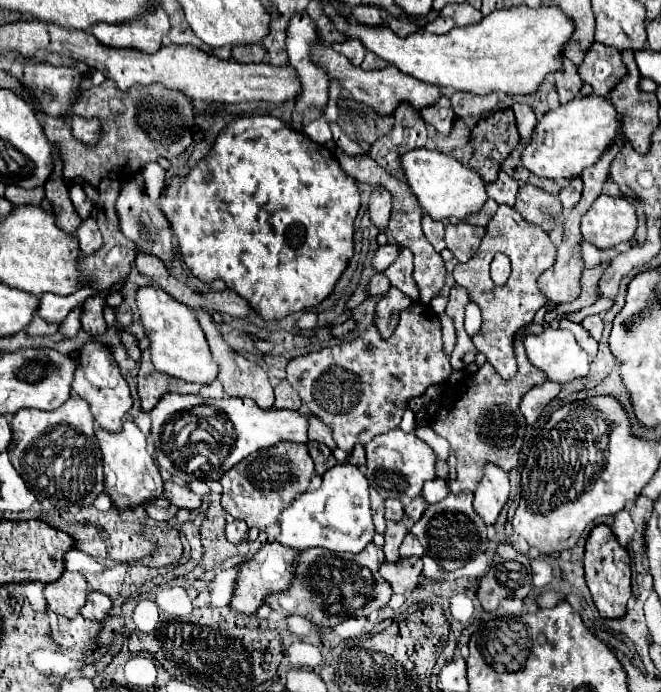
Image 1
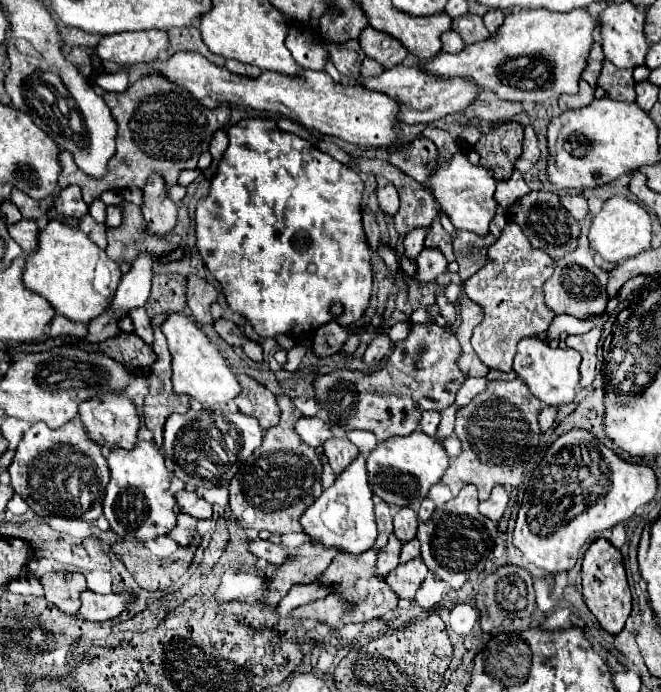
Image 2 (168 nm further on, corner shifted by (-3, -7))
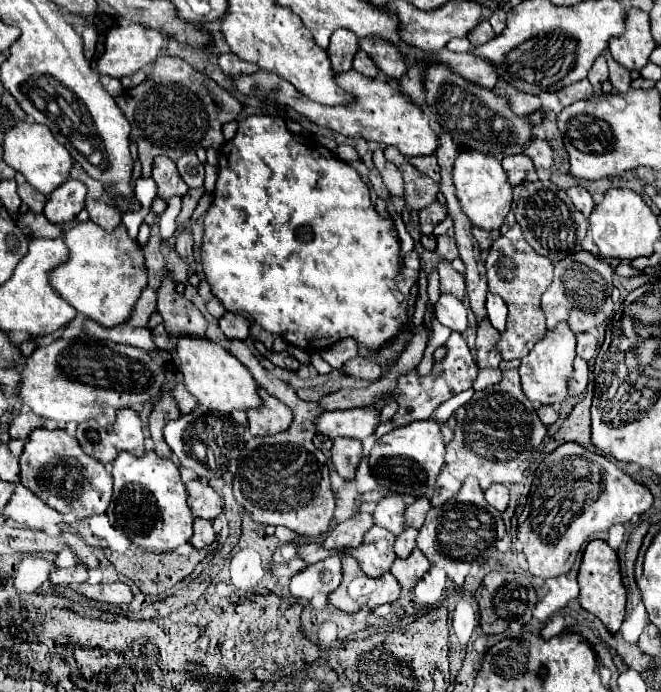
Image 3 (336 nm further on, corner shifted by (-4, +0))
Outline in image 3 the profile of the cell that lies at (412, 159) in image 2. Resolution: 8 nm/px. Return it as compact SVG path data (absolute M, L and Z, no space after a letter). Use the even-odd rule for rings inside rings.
M421 155L421 157L407 157L407 161L413 165L413 167L417 167L421 173L425 173L425 175L429 175L435 183L440 181L440 166L437 165L437 157L435 155Z

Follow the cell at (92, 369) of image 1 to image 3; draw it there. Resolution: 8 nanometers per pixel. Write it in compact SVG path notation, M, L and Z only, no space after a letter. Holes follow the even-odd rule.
M119 409L117 419L107 429L101 429L95 419L79 423L77 439L85 453L97 457L103 463L111 463L119 451L129 451L133 455L145 453L143 447L143 423L133 409Z

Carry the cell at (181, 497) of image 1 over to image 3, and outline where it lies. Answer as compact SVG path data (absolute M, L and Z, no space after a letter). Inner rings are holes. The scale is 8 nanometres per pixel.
M189 481L185 487L189 493L187 503L195 517L215 519L221 513L221 497L209 485L201 485L201 481Z

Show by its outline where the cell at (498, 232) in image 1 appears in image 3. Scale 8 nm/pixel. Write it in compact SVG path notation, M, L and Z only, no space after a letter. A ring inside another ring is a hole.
M515 223L505 235L493 241L485 267L487 267L489 291L501 295L509 309L507 327L505 331L499 333L495 349L501 353L505 361L521 359L525 357L527 349L533 347L533 343L547 331L545 315L541 313L539 299L545 293L545 289L551 285L553 261L549 261L549 257L541 257L539 253L535 253L535 249L523 239L521 227Z

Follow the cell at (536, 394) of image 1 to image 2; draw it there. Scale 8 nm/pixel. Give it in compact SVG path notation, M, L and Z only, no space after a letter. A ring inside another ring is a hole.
M544 408L544 410L540 412L538 420L540 420L540 428L542 428L542 432L546 432L546 430L554 424L554 418L556 418L556 408Z

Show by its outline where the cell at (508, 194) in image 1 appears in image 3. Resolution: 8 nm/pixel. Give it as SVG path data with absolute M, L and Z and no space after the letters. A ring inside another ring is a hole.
M509 155L501 161L501 165L507 173L507 181L511 187L525 183L525 181L537 181L533 161L529 161L527 155Z

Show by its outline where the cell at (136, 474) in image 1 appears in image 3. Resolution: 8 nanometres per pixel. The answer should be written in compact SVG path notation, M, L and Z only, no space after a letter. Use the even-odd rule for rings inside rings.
M121 451L113 461L111 473L115 483L107 517L131 543L149 551L173 551L189 541L195 517L187 505L187 491L179 477L179 469L171 459L159 457L155 451L145 451L143 457Z

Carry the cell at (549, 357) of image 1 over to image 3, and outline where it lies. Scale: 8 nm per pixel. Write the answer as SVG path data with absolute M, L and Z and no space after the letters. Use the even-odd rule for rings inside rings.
M559 323L555 329L547 331L537 345L521 359L519 375L521 375L521 389L529 397L531 403L537 403L535 407L543 405L557 405L567 399L569 379L573 377L573 359L575 359L575 333L567 323Z

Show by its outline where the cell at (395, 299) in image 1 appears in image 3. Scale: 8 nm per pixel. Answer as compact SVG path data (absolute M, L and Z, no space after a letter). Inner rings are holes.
M355 357L347 361L343 371L355 377L361 377L361 379L377 379L381 375L381 367L369 357Z

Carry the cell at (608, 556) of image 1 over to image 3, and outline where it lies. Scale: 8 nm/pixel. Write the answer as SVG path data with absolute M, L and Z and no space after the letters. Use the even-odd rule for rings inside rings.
M595 539L587 545L583 559L581 559L581 567L579 567L579 603L583 609L587 609L589 613L593 613L595 617L599 617L603 621L603 625L615 633L619 631L623 617L625 617L625 603L627 603L627 589L623 587L621 581L621 569L619 569L619 559L615 549L611 549L607 545L607 541Z

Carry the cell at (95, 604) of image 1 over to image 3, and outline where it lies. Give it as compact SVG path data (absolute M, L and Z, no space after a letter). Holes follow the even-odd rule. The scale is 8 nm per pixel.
M81 583L77 587L77 593L93 599L93 601L101 601L101 603L109 603L109 605L129 605L133 601L133 593L131 587L127 583L111 583L111 585L89 585L89 583Z

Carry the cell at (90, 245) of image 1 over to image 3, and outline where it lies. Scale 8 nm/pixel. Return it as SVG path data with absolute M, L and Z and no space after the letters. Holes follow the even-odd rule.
M89 197L85 209L89 211L89 219L103 227L105 231L113 231L121 223L121 213L115 211L107 201L93 201Z

